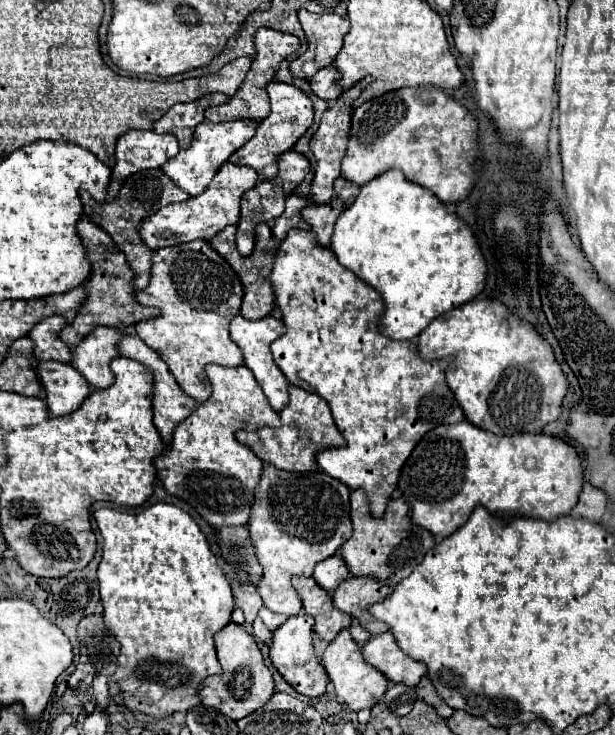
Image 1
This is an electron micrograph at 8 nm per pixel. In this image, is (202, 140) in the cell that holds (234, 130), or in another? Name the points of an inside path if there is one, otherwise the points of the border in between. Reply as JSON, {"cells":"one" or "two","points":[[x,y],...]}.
{"cells":"one","points":[[224,136],[203,136]]}

